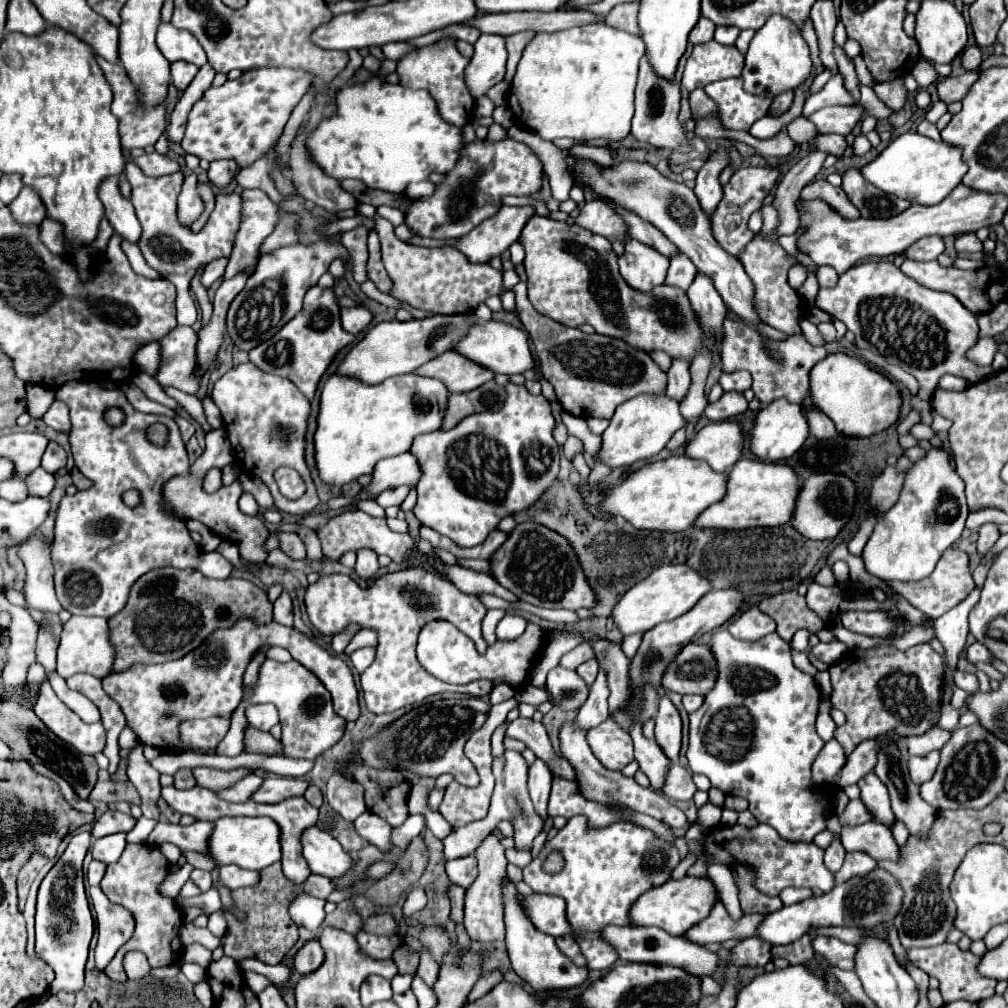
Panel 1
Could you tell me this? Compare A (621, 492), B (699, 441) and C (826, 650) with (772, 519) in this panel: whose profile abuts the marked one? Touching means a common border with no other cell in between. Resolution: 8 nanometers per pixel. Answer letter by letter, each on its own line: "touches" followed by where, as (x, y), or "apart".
A: touches (716, 502)
B: touches (733, 465)
C: apart

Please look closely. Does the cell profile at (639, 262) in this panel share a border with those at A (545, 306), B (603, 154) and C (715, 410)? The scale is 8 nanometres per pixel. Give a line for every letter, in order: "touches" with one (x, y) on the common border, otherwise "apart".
A: touches (629, 284)
B: apart
C: apart

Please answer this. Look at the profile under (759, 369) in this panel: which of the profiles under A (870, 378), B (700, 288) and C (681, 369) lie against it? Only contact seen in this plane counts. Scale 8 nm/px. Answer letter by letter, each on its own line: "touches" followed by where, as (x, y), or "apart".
A: touches (811, 369)
B: touches (722, 329)
C: apart

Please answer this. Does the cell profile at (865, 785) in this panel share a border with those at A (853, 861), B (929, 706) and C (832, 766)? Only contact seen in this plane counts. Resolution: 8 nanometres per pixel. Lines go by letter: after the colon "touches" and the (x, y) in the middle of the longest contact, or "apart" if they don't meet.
A: apart
B: apart
C: apart

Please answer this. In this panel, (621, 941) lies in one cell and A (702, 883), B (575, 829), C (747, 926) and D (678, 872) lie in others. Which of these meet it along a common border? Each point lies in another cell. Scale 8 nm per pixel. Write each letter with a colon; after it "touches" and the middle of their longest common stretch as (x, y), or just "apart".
A: touches (659, 928)
B: touches (609, 942)
C: touches (693, 941)
D: apart

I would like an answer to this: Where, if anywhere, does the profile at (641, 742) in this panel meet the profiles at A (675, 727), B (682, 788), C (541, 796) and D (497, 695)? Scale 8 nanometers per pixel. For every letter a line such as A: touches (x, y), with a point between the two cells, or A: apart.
A: touches (663, 751)
B: touches (665, 777)
C: apart
D: apart

